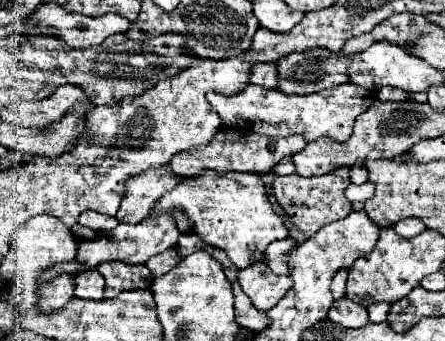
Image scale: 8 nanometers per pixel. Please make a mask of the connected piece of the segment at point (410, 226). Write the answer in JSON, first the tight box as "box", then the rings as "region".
{"box":[394,218,426,238],"region":[[[404,218],[404,220],[396,222],[394,230],[396,230],[400,236],[404,236],[404,238],[414,238],[414,236],[418,236],[420,232],[424,232],[426,226],[424,226],[424,222],[418,220],[418,218]]]}

